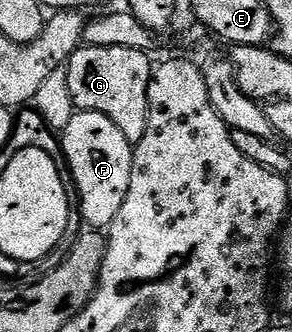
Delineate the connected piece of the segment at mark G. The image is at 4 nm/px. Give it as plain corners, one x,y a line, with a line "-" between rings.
82,46
78,48
77,53
69,59
67,65
67,86
71,90
74,109
82,112
98,112
111,118
111,122
115,122
115,126
123,130
130,144
137,145
143,138
143,130
147,130
147,118
149,117
147,86
154,69
154,65
149,64
149,59
146,53
139,50
127,50
123,46
99,46
98,48

